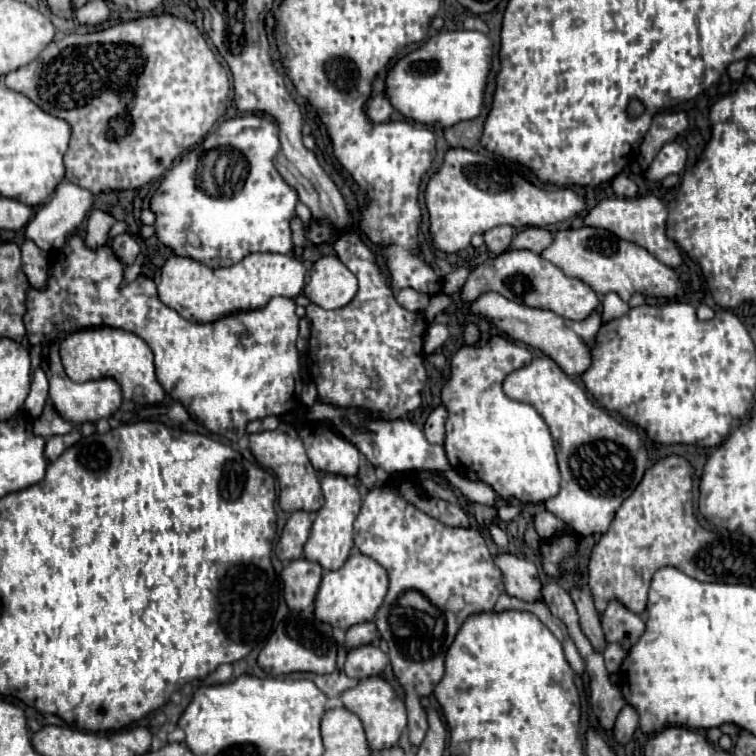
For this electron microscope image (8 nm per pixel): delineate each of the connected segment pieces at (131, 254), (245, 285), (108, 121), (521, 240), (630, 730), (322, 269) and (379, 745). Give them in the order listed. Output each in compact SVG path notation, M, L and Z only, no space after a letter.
M123 233L123 235L117 235L115 239L113 239L113 251L115 251L115 255L123 261L123 263L127 263L127 265L131 265L133 261L135 261L135 257L139 255L139 243L137 243L137 239L133 237L133 235L129 235L129 233Z
M251 253L243 257L239 263L231 267L211 269L191 257L171 255L163 269L161 281L157 285L159 299L175 309L181 317L207 323L215 321L215 317L223 317L227 313L235 313L239 309L257 309L267 305L271 297L297 297L305 285L305 265L295 255L287 253Z
M151 15L151 17L141 17L135 21L127 21L103 31L95 31L95 33L87 33L87 35L65 35L59 43L51 43L47 47L47 53L41 53L33 63L7 73L5 77L5 85L9 89L15 89L23 95L27 95L31 101L35 101L43 111L65 119L73 133L71 133L71 143L69 149L65 153L65 179L73 185L79 185L91 193L103 193L103 191L121 191L121 189L139 189L149 181L159 179L165 171L169 171L169 167L173 165L173 161L187 151L189 147L193 147L195 143L199 143L215 125L215 121L219 121L227 109L227 95L229 95L229 77L227 71L221 67L221 63L215 59L213 51L207 47L205 37L199 33L197 25L193 21L175 17L175 15Z
M527 227L511 243L511 249L539 249L545 251L553 243L555 231L551 229L539 229L539 227Z
M625 705L615 721L613 735L617 743L629 743L633 739L633 733L639 729L639 715L631 705Z
M333 255L315 261L303 295L323 309L341 309L357 295L357 277Z
M383 677L361 679L357 683L357 687L341 693L341 701L349 711L353 711L363 721L371 749L389 749L389 747L397 745L397 741L407 725L407 709L405 709L403 699L391 687L391 683L387 683Z

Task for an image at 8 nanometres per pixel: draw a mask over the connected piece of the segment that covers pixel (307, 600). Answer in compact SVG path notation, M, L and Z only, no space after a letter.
M301 557L287 563L281 577L285 583L287 607L293 611L303 611L311 607L311 603L317 597L319 583L323 577L323 567L315 561Z

